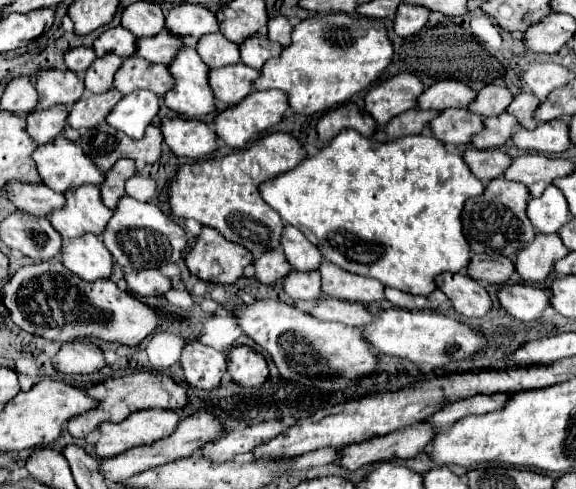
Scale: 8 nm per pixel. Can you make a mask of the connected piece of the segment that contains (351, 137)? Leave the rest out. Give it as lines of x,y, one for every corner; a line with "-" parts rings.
343,129
325,149
321,149
317,155
303,159
297,169
291,169
287,173
281,173
279,177
273,177
269,181
265,181
259,187
263,199
267,201
267,205
271,205
277,213
281,213
281,219
287,225
297,227
299,231
303,231
307,235
307,239
317,245
323,253
323,257
355,275
363,275
363,277
373,277
377,281
381,281
387,287
395,287
399,291
411,293
411,295
429,295
435,291
435,277
451,271
457,273
461,269
465,269
471,261
471,247
463,235
463,221
461,221
461,211
467,199
471,197
479,197
483,195
485,187
483,183
469,171
467,163
463,161
463,157
459,153
449,153
445,151
445,145
435,139
433,135
419,135
419,137
403,137
403,141
391,141
391,143
377,143
373,139
367,139
363,135
359,135
359,131
355,129

